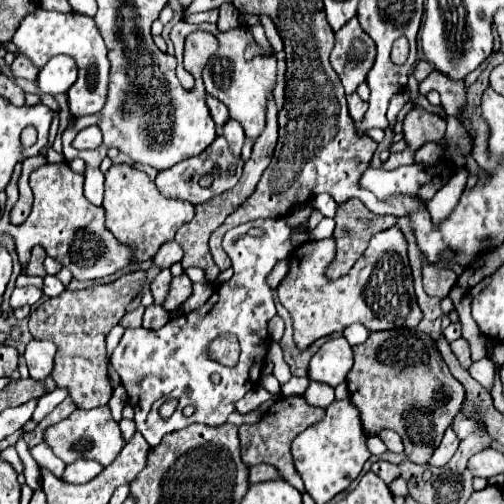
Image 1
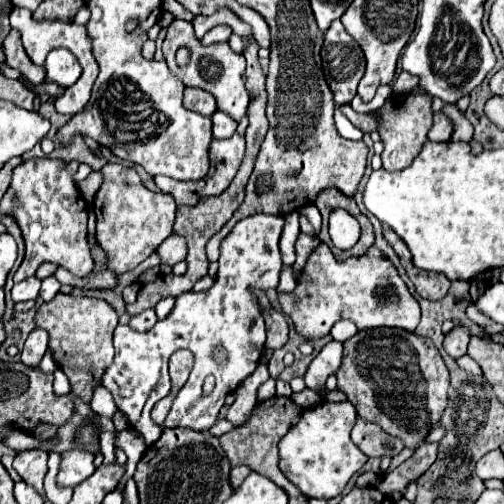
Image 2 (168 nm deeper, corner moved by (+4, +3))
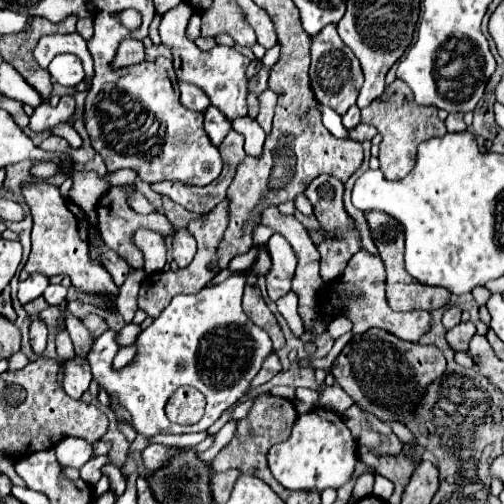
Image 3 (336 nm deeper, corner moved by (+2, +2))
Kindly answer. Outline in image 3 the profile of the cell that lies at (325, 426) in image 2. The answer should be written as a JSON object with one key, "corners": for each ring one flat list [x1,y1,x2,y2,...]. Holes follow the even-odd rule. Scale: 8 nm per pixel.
{"corners":[[321,407,311,409,305,415,299,415,299,421,293,427,293,433,287,441,271,447,269,469,273,477,287,489,303,489,303,491,323,491,327,487,339,489,345,485,359,461,357,443,345,425,343,417,333,411,325,411]]}

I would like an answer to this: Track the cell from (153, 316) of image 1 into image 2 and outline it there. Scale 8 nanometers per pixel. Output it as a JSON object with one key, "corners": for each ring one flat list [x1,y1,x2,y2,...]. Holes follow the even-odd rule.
{"corners":[[145,310,145,312,137,314,137,316,133,316,131,322,129,322,129,326,133,330,137,330,137,332,147,332,147,330,151,330,155,326,155,322,157,322,155,310]]}

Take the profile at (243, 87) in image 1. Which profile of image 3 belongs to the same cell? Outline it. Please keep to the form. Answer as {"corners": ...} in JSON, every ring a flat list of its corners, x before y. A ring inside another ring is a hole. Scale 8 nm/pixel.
{"corners":[[181,1,175,9,171,9,163,15,163,21,159,25,161,43,165,47,169,47,171,53,173,53,177,79,201,87,209,95,211,105,215,105,229,121,247,115,247,101,245,101,245,97,247,97,247,77,245,77,245,69,249,65,249,59,245,55,241,55,237,49,223,47,223,45,215,45,209,51,201,51,185,35,189,15,193,15,193,9,185,1]]}

